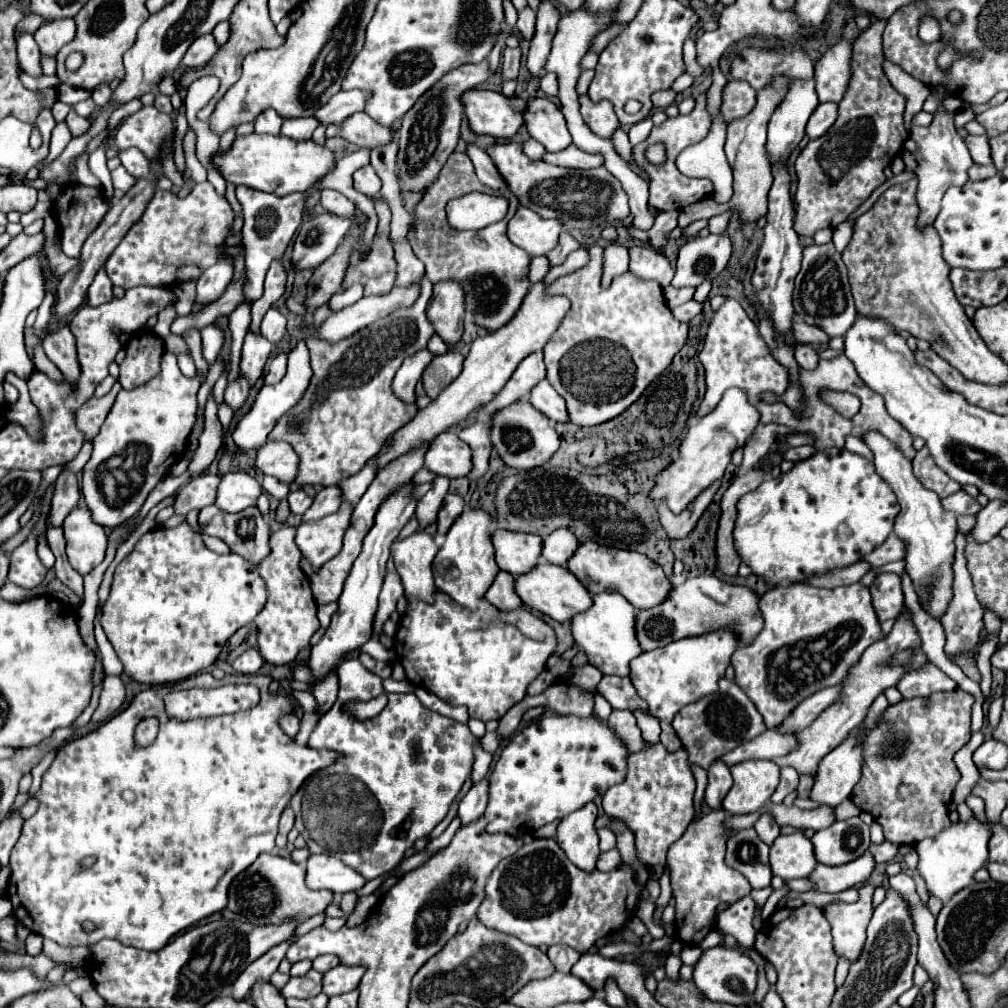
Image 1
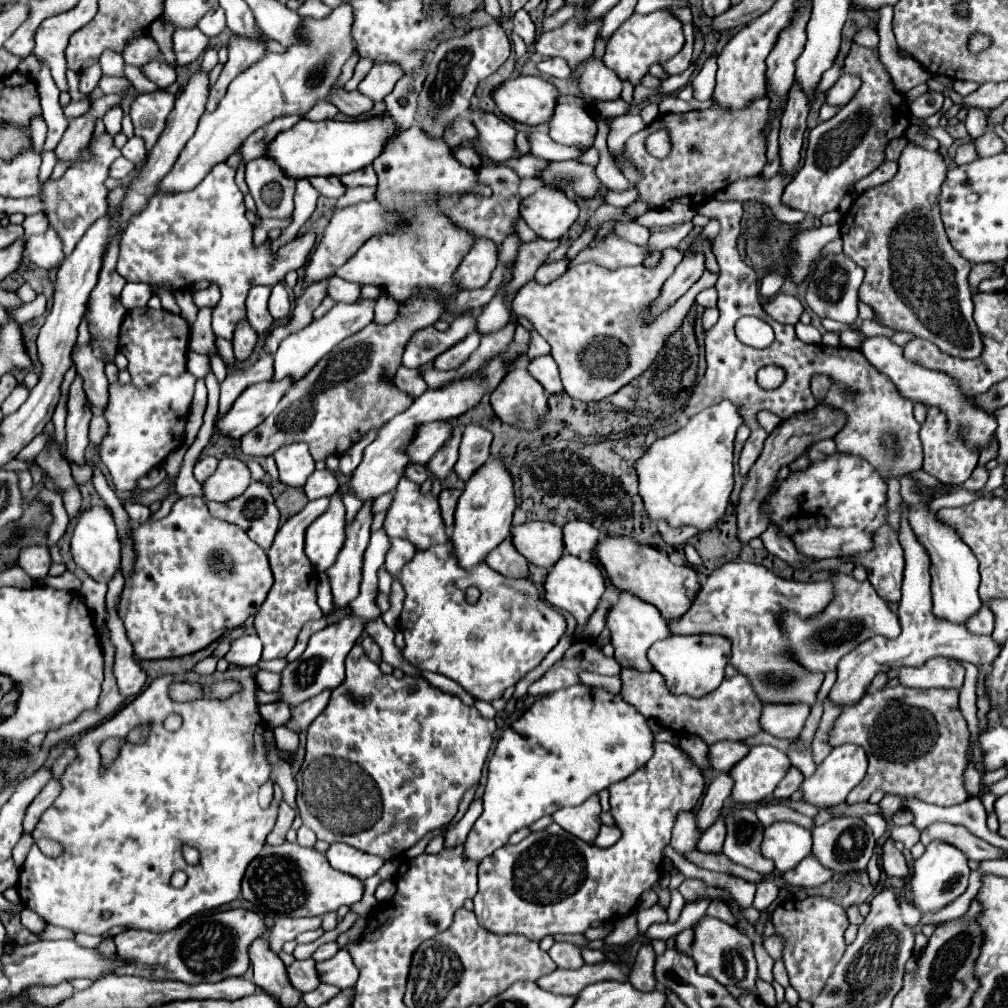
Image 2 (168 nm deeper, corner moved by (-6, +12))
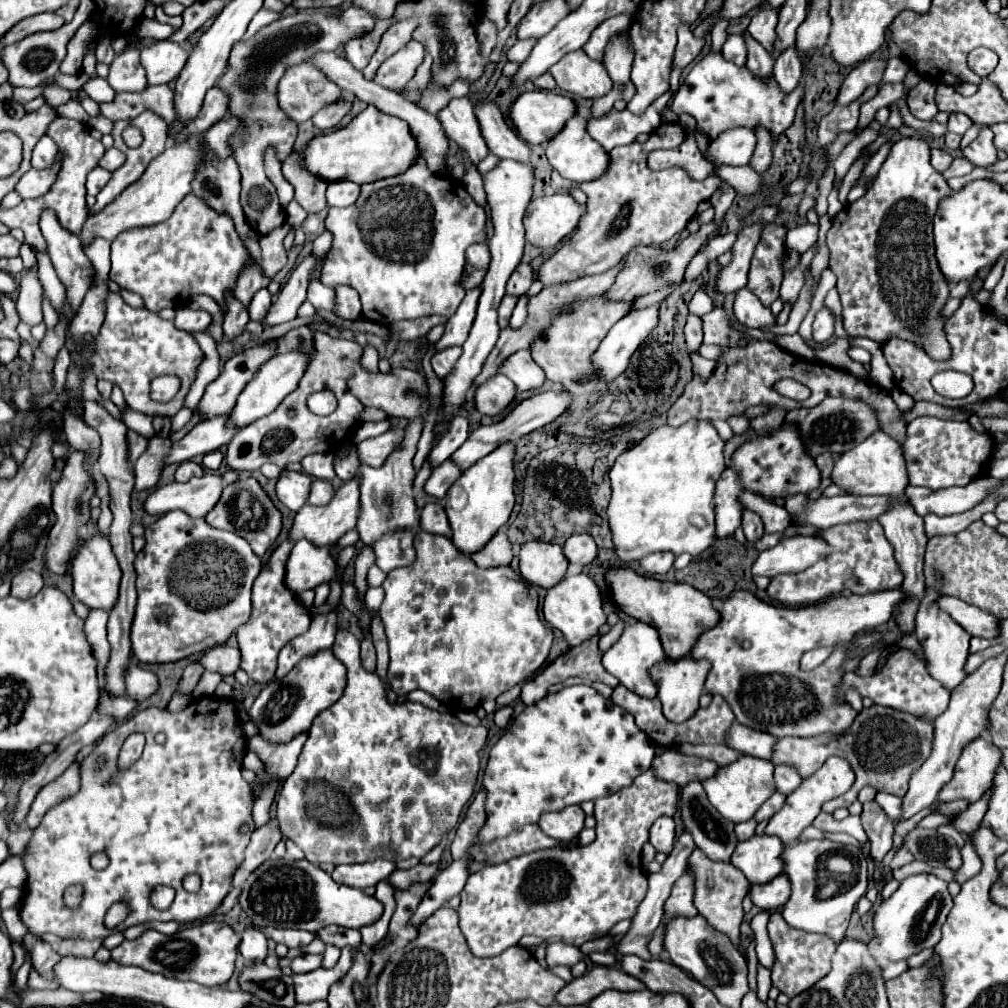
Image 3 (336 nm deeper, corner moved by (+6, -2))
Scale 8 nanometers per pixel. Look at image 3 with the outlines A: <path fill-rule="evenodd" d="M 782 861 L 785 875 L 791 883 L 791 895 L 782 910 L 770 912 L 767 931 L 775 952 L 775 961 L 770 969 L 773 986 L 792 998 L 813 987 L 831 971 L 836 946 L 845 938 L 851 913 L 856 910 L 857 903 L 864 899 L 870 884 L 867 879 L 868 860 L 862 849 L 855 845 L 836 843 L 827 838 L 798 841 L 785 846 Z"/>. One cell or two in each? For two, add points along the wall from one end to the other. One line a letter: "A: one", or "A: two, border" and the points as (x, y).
A: two, border (780, 910), (782, 918), (790, 926), (809, 932), (826, 934), (835, 946)

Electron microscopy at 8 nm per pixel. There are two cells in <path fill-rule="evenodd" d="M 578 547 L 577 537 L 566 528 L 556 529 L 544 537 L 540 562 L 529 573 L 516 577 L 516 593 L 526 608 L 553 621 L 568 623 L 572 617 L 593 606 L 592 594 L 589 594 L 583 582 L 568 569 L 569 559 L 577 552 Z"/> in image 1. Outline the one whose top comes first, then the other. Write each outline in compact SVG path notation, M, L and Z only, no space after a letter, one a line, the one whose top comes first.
M559 528L544 537L541 559L568 568L569 559L577 552L579 541L569 529Z
M540 560L529 573L516 577L516 593L524 606L537 615L546 616L559 623L571 622L571 618L588 611L593 606L592 594L568 568Z

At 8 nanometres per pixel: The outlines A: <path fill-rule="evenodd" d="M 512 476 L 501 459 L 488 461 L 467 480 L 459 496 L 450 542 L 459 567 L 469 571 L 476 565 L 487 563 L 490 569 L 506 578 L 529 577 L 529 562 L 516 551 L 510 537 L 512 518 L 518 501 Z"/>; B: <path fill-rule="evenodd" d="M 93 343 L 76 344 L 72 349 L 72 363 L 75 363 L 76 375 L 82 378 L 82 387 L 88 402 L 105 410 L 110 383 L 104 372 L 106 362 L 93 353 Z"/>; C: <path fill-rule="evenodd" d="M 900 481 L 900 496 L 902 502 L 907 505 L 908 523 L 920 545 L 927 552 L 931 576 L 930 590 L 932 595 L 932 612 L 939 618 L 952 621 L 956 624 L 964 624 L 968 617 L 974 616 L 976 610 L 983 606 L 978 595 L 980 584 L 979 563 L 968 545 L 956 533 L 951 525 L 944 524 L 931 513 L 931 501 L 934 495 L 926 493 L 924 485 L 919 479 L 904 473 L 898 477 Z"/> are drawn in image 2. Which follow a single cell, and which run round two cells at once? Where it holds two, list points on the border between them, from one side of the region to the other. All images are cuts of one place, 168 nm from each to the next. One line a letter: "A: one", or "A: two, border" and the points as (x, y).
A: two, border (509, 537), (490, 552), (486, 556), (485, 561)
B: one
C: one

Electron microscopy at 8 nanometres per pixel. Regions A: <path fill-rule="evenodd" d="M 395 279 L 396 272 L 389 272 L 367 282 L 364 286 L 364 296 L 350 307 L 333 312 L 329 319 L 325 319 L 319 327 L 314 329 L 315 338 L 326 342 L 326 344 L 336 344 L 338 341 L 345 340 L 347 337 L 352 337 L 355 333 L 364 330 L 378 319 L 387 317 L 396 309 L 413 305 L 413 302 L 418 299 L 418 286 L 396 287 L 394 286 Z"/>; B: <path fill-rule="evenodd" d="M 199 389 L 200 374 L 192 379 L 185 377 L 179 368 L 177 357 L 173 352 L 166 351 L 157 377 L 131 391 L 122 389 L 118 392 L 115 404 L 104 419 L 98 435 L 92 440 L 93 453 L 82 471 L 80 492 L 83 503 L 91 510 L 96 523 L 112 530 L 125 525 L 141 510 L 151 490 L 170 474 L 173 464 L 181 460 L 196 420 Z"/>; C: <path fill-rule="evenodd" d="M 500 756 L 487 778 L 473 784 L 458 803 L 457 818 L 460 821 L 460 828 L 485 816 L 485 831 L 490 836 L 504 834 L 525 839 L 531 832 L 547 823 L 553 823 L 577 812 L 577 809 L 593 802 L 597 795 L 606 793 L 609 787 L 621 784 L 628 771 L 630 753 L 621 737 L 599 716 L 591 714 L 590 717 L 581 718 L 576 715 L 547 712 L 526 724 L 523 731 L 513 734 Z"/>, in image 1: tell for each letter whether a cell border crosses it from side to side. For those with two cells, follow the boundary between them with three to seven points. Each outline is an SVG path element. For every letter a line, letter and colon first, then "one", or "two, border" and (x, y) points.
A: two, border (394, 286), (384, 294), (364, 296)
B: one
C: two, border (487, 777), (487, 801), (484, 815)

